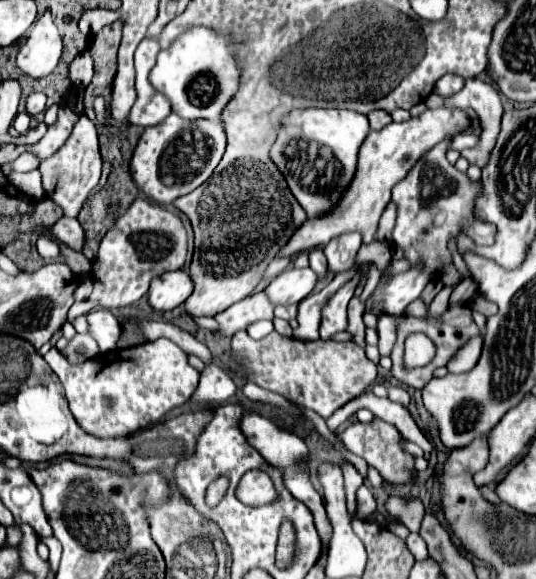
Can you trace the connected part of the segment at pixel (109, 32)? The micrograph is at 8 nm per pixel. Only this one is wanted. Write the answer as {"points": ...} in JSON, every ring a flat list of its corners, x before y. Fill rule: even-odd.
{"points":[[115,21,115,23,111,23,111,25,105,25,95,37,93,37,93,41,91,41,91,45,89,45,89,53,91,53,91,57,95,59,95,75,93,75,93,81,85,87,85,95,83,95,83,105,85,105,85,115,89,117,89,119,93,119,95,123,97,123,97,119,95,119,95,115,93,115,93,99,97,97,97,95,103,95,105,99,111,99,111,85,113,85,113,77,115,77,115,73,117,73,117,49,119,49,119,43,121,43,121,29,123,29,123,23,121,21]]}

